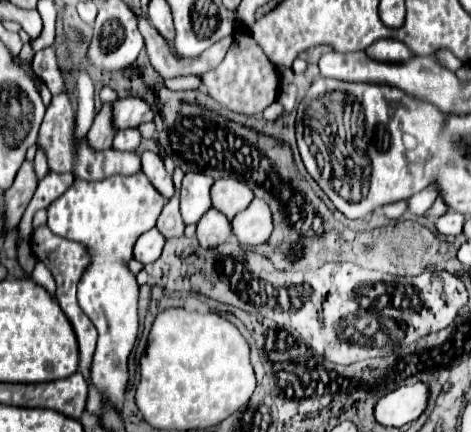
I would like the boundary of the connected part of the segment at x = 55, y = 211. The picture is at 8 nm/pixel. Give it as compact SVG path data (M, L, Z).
M143 172L123 176L115 174L109 176L101 182L85 182L85 180L75 180L73 186L53 200L47 206L47 226L51 228L53 234L59 234L67 240L75 240L87 248L89 264L79 280L77 286L77 300L81 310L89 316L89 320L95 324L99 338L97 338L97 348L93 354L91 362L91 384L99 390L103 400L111 404L111 408L121 408L123 398L125 398L125 388L129 382L129 354L137 342L137 332L139 332L139 316L137 316L137 300L139 300L139 284L131 270L127 268L131 256L133 256L133 246L137 238L147 232L149 228L155 226L157 216L163 208L167 198L161 198L159 192L149 186L149 180L143 176Z

